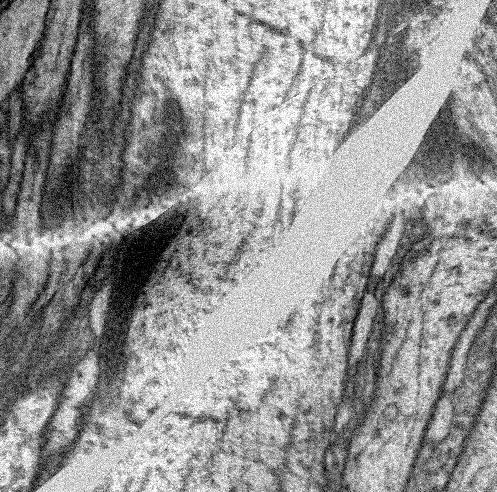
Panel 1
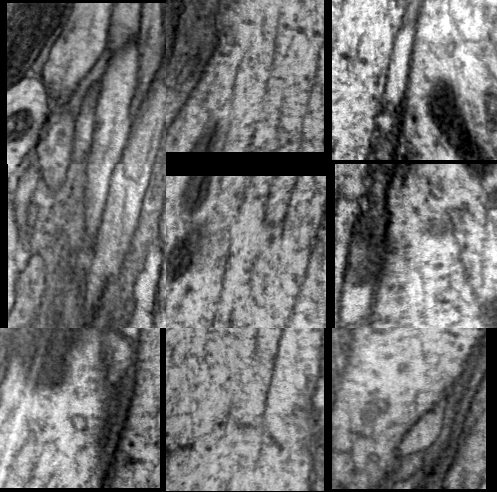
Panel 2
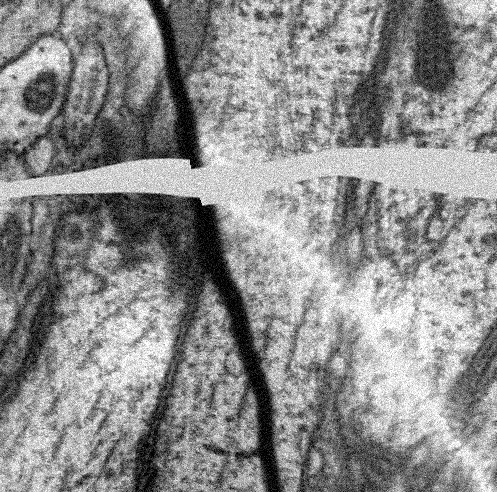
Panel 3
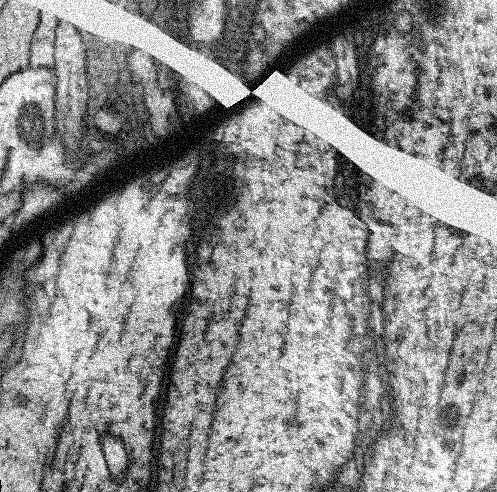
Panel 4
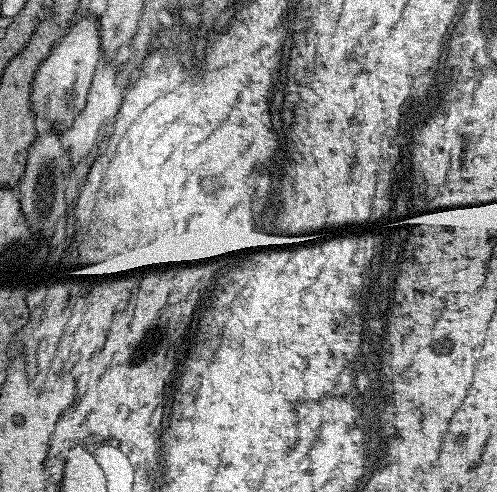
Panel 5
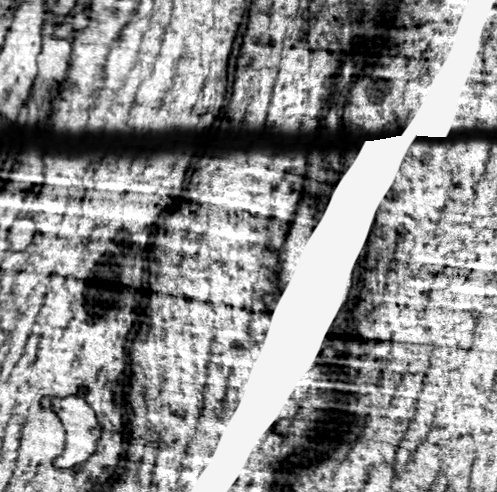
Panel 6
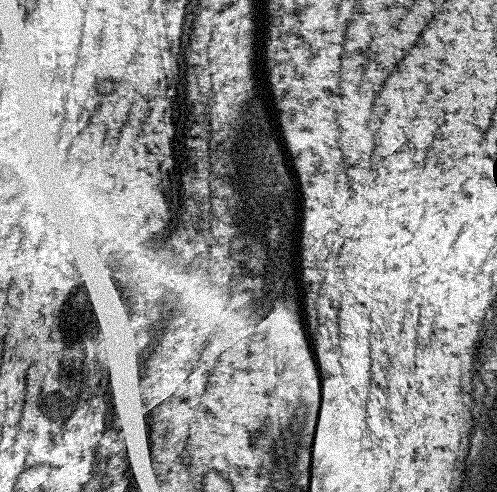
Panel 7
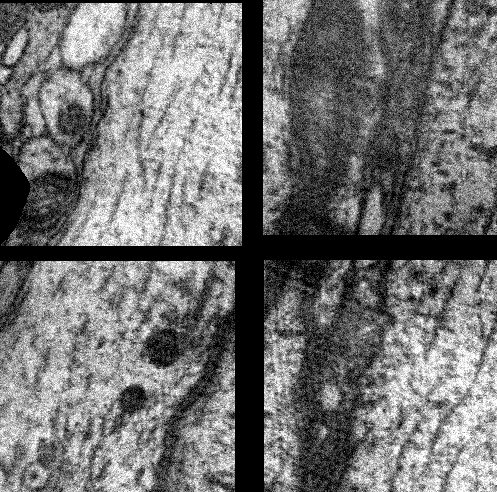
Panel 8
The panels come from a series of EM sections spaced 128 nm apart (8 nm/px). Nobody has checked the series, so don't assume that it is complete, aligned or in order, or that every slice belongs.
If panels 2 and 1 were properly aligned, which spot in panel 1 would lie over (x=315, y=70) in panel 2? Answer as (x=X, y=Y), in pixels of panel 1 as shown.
(x=281, y=71)

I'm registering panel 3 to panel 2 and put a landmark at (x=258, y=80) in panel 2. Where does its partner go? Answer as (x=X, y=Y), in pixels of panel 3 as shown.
(x=242, y=69)

